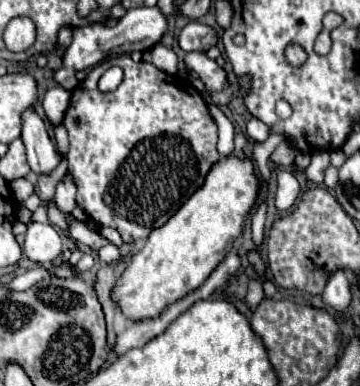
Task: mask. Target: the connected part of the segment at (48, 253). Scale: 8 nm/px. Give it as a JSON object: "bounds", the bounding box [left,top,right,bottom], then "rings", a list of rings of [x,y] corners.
{"bounds":[23,222,61,264],"rings":[[[31,222],[27,226],[23,254],[37,264],[51,264],[61,256],[61,238],[51,224]]]}

